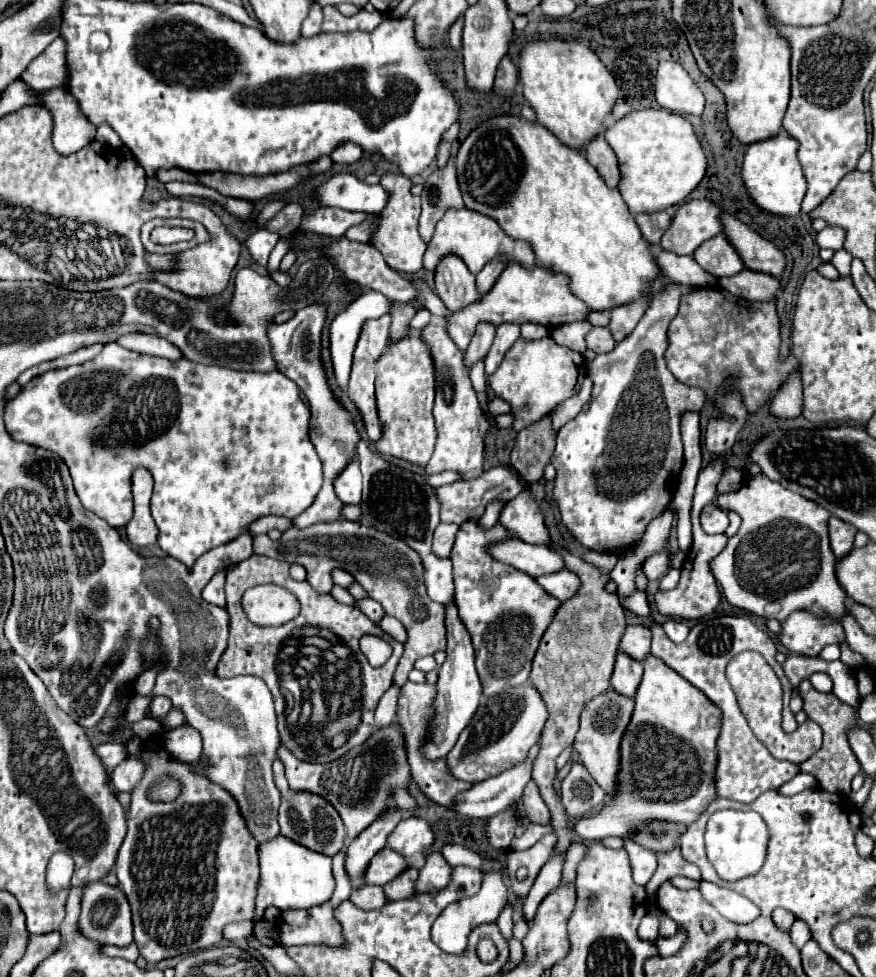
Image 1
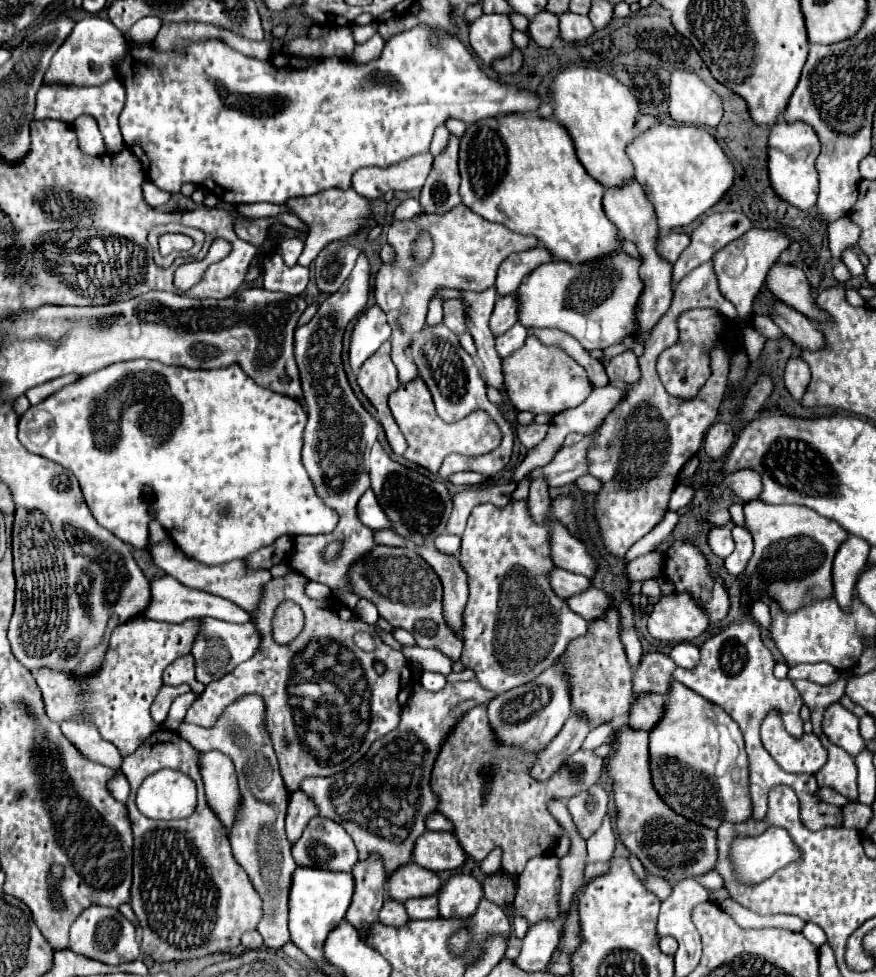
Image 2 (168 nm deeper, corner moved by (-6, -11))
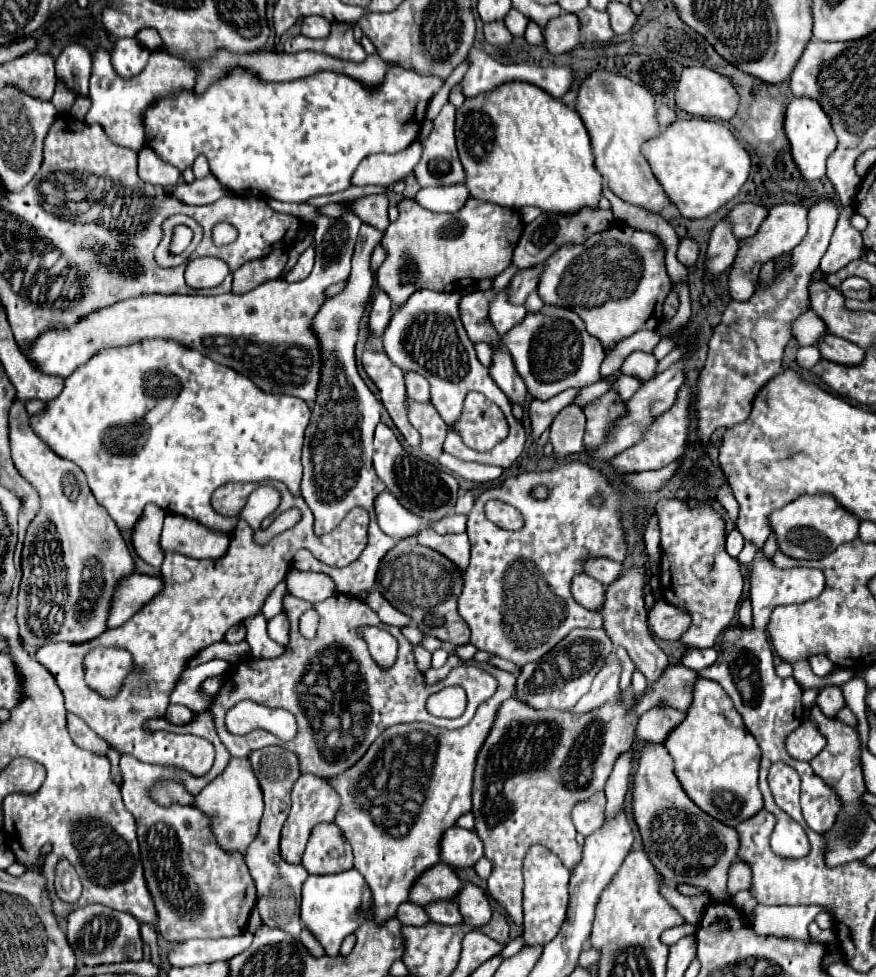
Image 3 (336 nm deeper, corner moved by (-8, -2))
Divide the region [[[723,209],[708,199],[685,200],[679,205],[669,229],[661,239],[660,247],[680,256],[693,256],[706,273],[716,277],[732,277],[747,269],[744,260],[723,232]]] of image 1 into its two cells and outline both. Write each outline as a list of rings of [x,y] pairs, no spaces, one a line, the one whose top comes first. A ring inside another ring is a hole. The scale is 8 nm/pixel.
[[[708,199],[685,200],[679,205],[660,247],[680,256],[693,256],[701,243],[723,232],[723,209]]]
[[[724,232],[701,243],[693,257],[706,273],[716,277],[732,277],[747,269],[744,260]]]

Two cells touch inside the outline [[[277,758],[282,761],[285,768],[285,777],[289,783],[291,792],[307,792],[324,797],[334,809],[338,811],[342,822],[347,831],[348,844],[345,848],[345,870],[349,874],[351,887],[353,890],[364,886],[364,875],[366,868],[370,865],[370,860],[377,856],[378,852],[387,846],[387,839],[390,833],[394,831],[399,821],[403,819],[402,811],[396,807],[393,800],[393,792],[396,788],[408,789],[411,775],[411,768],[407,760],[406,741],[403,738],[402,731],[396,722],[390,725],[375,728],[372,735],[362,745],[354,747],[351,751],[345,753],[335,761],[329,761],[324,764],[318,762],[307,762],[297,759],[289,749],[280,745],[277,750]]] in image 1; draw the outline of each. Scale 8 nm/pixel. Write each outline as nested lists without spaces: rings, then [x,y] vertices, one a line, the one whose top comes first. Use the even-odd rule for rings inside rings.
[[[396,722],[375,728],[365,743],[354,747],[335,761],[324,764],[302,761],[282,744],[278,747],[277,758],[284,765],[285,777],[292,793],[313,793],[324,797],[334,806],[345,825],[348,841],[370,827],[381,814],[395,808],[394,789],[408,789],[413,779],[407,760],[406,741]]]
[[[392,808],[381,814],[377,821],[360,833],[353,840],[349,840],[345,848],[345,870],[349,874],[353,890],[364,886],[364,875],[370,860],[387,846],[387,839],[394,831],[399,821],[403,819],[400,808]]]

